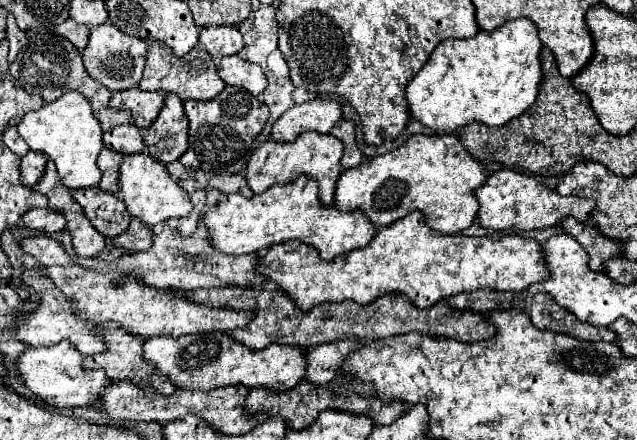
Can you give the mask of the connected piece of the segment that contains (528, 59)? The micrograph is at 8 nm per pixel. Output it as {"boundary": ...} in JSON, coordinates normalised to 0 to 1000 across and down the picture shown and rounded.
{"boundary":[[[812,41],[771,73],[752,73],[743,86],[695,91],[686,100],[670,145],[655,164],[655,173],[636,200],[642,259],[664,286],[677,291],[683,305],[711,305],[739,277],[758,277],[765,286],[790,286],[799,273],[821,259],[843,223],[846,191],[852,177],[846,114],[849,114],[849,91],[843,82],[843,59],[827,41]]]}

